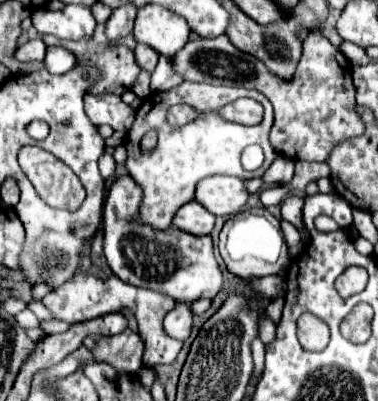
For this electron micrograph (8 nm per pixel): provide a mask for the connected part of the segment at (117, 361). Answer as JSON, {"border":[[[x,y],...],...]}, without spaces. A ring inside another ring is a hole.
{"border":[[[127,329],[125,333],[119,333],[115,337],[99,339],[97,347],[93,349],[93,355],[95,359],[105,361],[121,373],[137,375],[141,369],[143,343],[141,339],[137,339],[137,333]]]}

